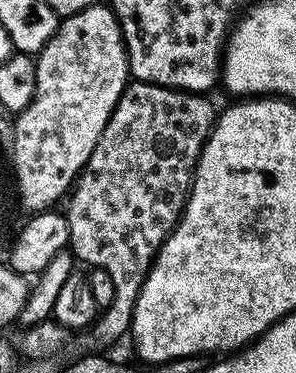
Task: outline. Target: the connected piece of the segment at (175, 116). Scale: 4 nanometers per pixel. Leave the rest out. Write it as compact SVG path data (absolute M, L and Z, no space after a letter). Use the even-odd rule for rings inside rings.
M128 82L89 161L79 172L69 199L75 203L87 203L87 235L76 234L69 250L80 264L88 263L88 268L109 273L109 277L113 277L113 289L117 293L113 297L113 305L102 308L95 322L78 336L80 352L102 352L102 347L113 346L122 335L126 336L130 332L135 296L141 293L141 285L155 263L156 253L171 235L171 230L179 224L183 207L191 194L199 154L215 127L217 107L215 111L214 105L207 98L206 94L179 91L176 87ZM130 287L129 295L119 293Z

